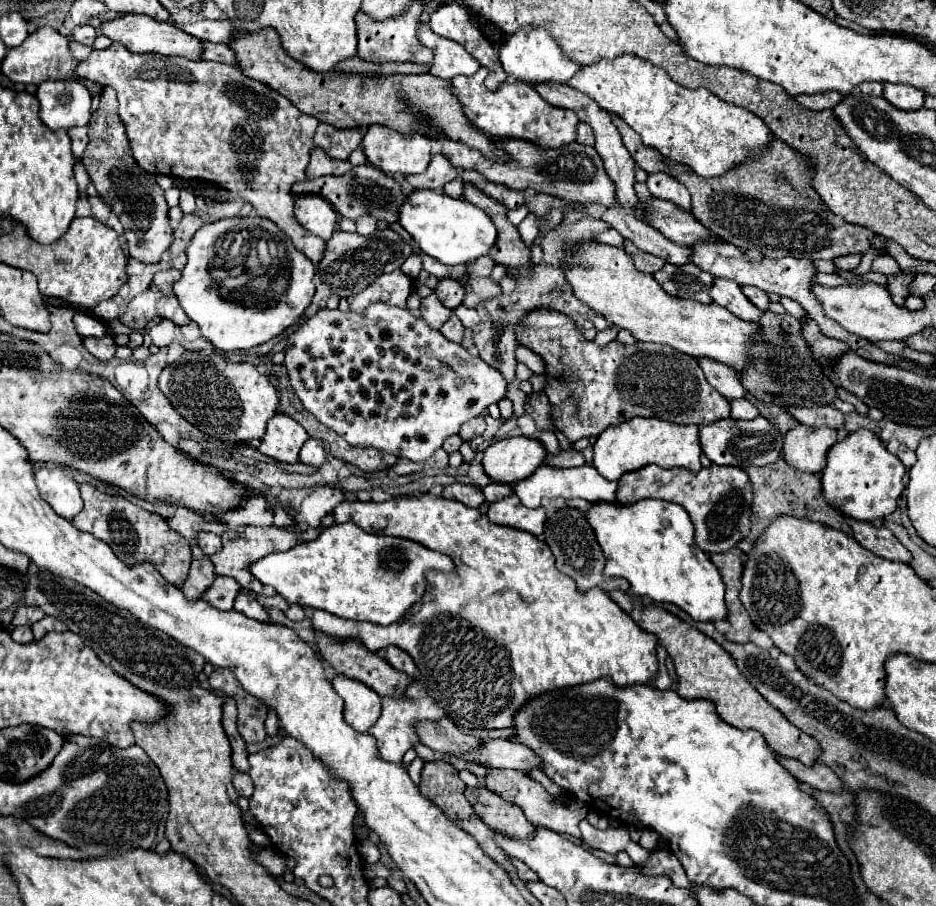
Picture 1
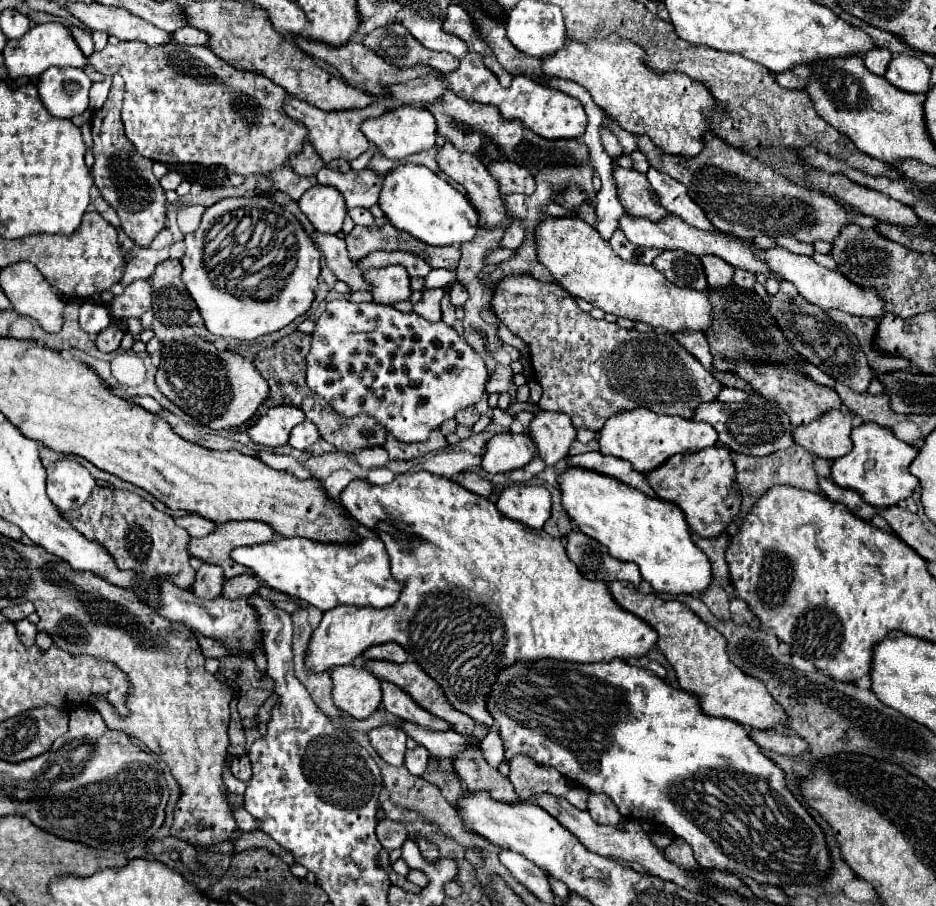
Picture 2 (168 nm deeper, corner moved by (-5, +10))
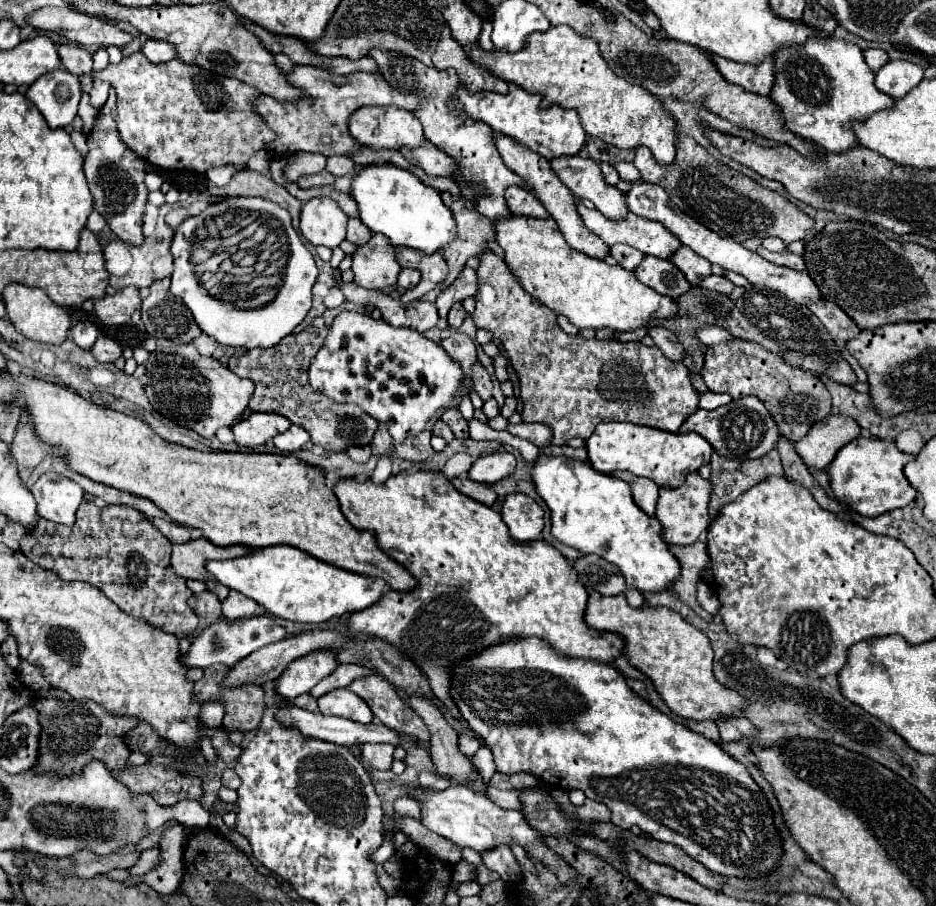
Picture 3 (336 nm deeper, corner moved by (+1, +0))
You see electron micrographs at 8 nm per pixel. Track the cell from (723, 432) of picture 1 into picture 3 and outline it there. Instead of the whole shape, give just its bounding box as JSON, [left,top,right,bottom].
[680,397,780,461]

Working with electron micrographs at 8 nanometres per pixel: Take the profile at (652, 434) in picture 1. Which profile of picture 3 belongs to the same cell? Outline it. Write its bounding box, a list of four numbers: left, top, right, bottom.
[586,423,712,487]

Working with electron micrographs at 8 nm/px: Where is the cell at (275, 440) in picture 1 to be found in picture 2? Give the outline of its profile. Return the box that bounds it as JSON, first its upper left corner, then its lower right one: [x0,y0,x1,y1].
[248,405,306,447]

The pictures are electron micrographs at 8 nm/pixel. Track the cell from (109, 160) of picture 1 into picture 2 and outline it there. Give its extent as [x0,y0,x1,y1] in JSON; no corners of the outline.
[92,75,166,247]

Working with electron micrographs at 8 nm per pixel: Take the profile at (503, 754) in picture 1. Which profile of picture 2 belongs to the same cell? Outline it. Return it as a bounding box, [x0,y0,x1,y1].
[398,721,468,757]

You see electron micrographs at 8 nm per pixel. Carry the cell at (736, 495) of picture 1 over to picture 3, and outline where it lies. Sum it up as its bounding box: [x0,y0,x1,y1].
[656,471,710,545]

